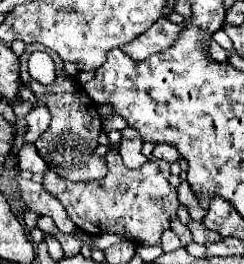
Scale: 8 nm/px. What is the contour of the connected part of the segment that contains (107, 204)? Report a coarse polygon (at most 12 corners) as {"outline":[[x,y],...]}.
{"outline":[[170,164],[124,166],[102,180],[48,170],[44,188],[86,234],[160,244],[182,202]]}

